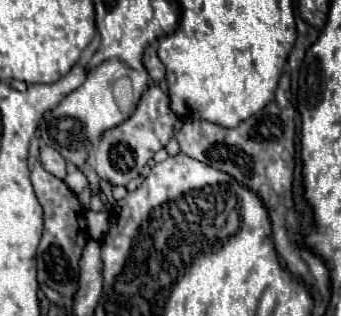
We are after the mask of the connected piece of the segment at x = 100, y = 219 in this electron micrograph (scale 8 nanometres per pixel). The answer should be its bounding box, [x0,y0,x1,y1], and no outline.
[86,211,108,241]

